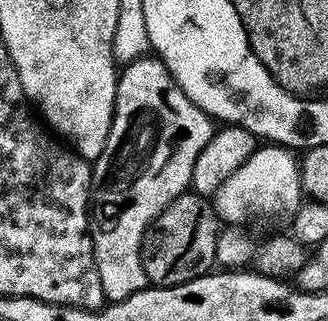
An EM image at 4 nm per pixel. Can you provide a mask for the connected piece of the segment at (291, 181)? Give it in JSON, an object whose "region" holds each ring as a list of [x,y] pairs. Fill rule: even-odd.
{"region":[[[265,144],[243,163],[238,170],[231,172],[227,180],[212,195],[211,201],[217,217],[222,223],[233,228],[241,228],[244,222],[253,222],[256,218],[277,218],[280,214],[292,215],[302,205],[301,168],[298,159],[293,158],[294,151],[280,144]]]}

